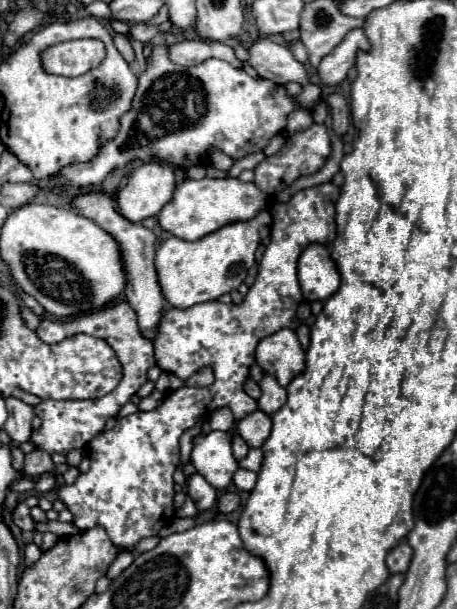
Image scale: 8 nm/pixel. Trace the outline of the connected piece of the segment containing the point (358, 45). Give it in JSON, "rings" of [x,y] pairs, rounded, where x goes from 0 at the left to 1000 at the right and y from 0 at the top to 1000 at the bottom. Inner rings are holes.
{"rings":[[[768,49],[751,69],[742,76],[733,76],[733,82],[724,89],[716,89],[702,105],[694,108],[702,135],[716,141],[737,141],[742,135],[755,131],[764,112],[777,105],[781,85],[786,82],[807,82],[807,69],[803,59],[794,56],[794,49]]]}

